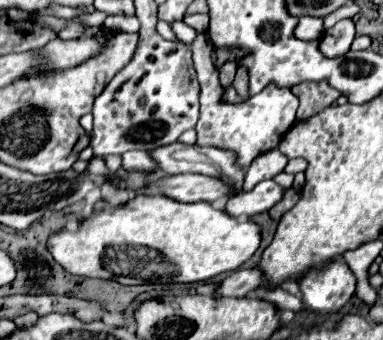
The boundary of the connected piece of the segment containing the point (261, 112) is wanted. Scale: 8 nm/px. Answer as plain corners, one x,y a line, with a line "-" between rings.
200,33
194,43
190,45
194,53
194,67
198,73
200,81
200,121
196,125
196,145
212,145
218,149
228,149
236,153
236,165
240,165
244,171
250,167
252,159
276,149
278,143
282,141
284,133
294,125
294,115
296,115
296,95
290,89
280,89
276,85
268,85
262,93
250,97
248,101
242,103
226,103
224,97
224,87
218,81
218,73
212,63
212,51
214,45
208,41
206,33

